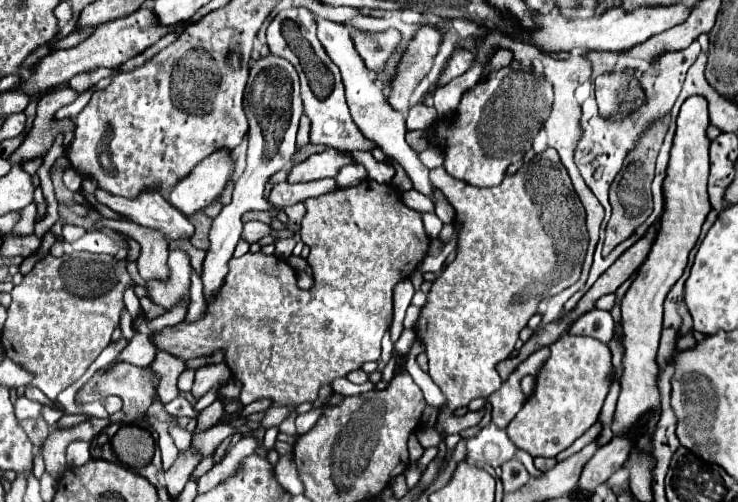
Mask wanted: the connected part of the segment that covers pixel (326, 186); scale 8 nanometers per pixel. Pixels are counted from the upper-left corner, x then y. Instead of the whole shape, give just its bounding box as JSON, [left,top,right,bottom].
[269,179,337,209]

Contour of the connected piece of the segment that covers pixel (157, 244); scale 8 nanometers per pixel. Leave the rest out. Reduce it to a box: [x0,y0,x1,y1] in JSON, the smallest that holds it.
[95,219,169,281]

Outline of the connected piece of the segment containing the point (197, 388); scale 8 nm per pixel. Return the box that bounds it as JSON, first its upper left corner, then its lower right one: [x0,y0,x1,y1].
[191,363,231,399]

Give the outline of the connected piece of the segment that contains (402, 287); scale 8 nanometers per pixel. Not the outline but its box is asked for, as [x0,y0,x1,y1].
[391,279,415,343]

